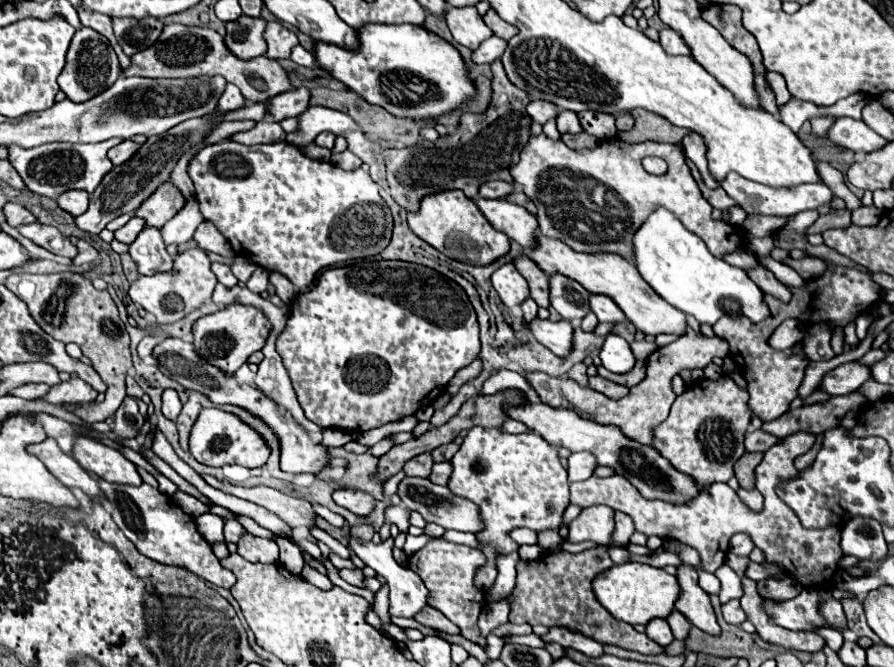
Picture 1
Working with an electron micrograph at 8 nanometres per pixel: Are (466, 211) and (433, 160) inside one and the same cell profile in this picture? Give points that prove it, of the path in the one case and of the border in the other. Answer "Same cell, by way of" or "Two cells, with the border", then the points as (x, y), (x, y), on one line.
Two cells, with the border (406, 211), (416, 211), (419, 207), (420, 197), (426, 196), (428, 193), (441, 191), (442, 189), (461, 189), (469, 198), (475, 201)

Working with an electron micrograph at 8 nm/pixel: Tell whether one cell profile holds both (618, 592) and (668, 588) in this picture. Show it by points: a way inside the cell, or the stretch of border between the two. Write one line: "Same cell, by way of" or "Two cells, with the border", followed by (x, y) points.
Same cell, by way of (643, 597)

